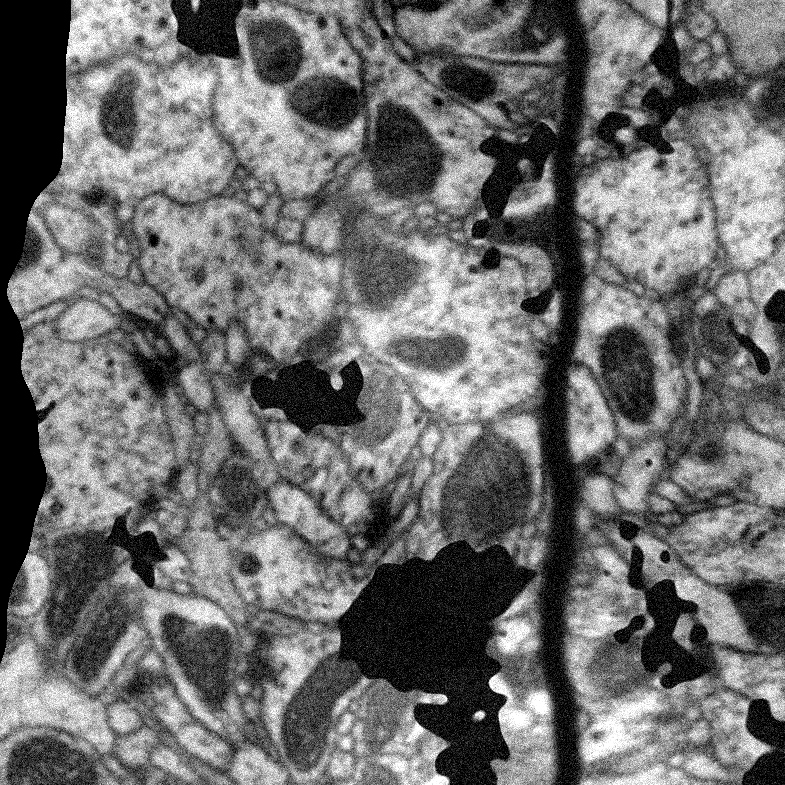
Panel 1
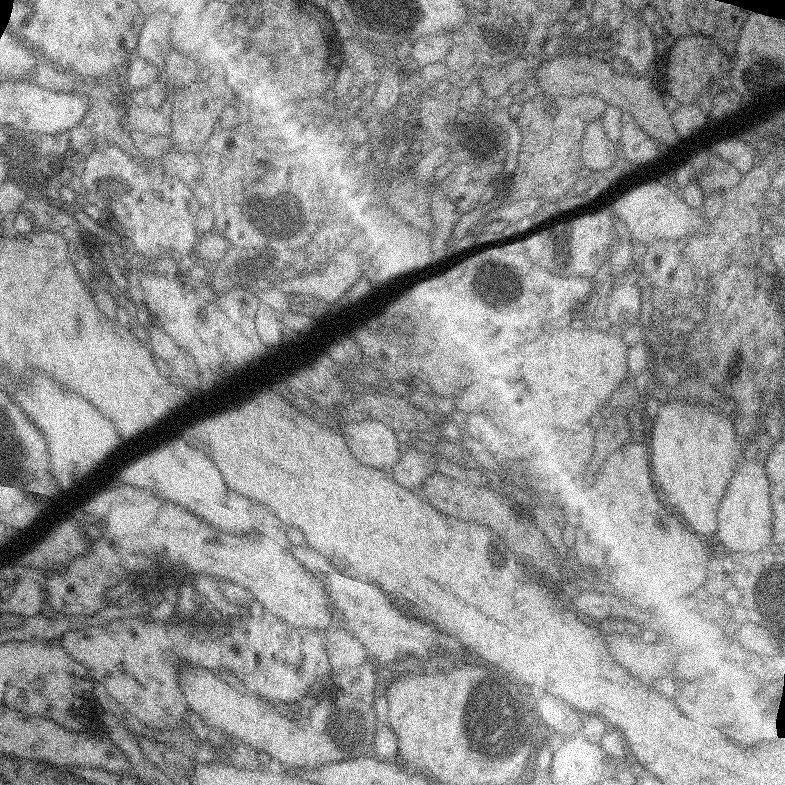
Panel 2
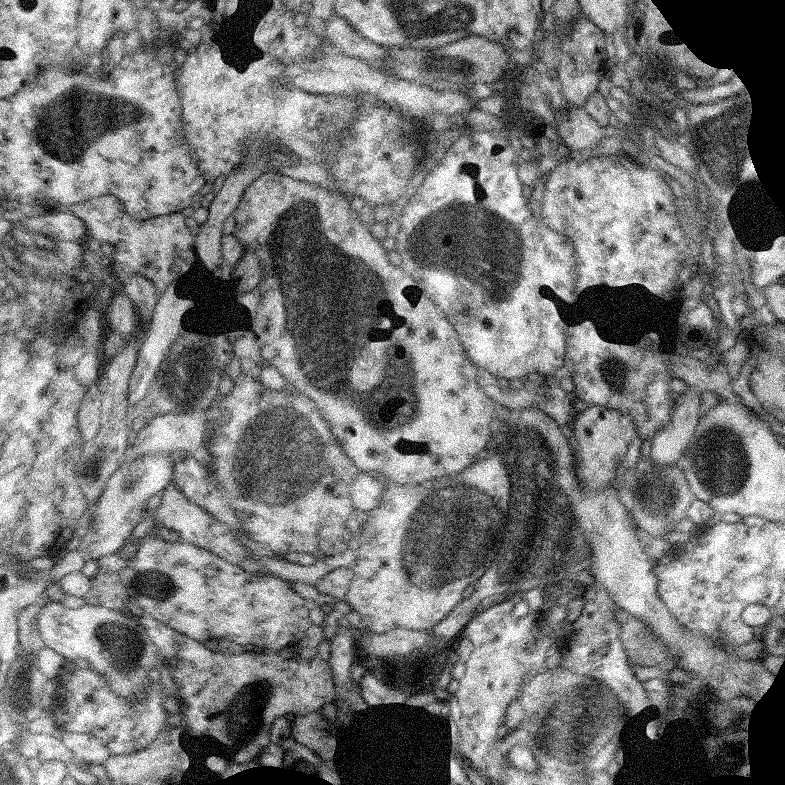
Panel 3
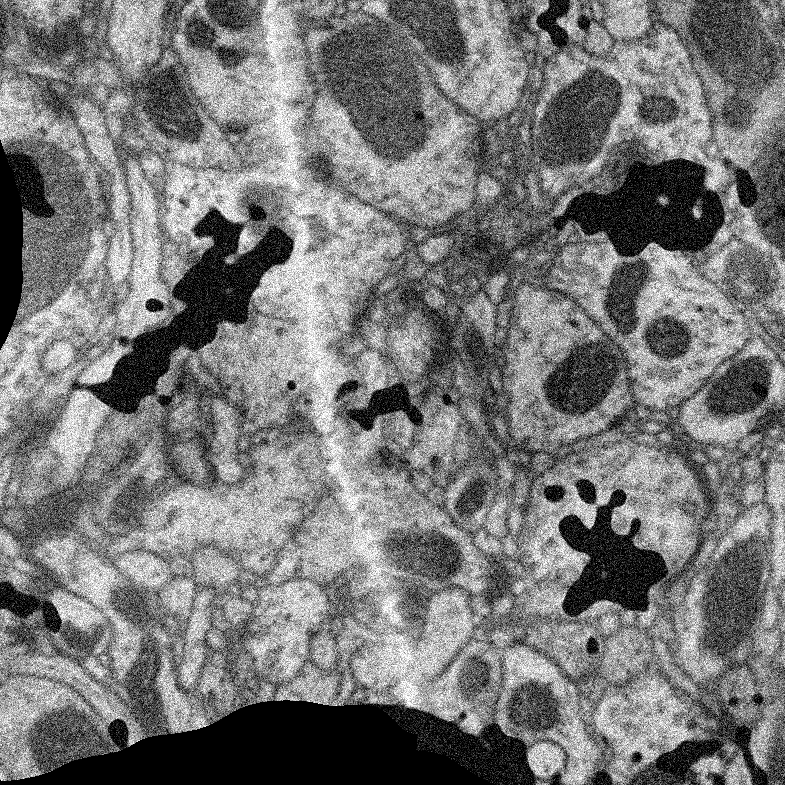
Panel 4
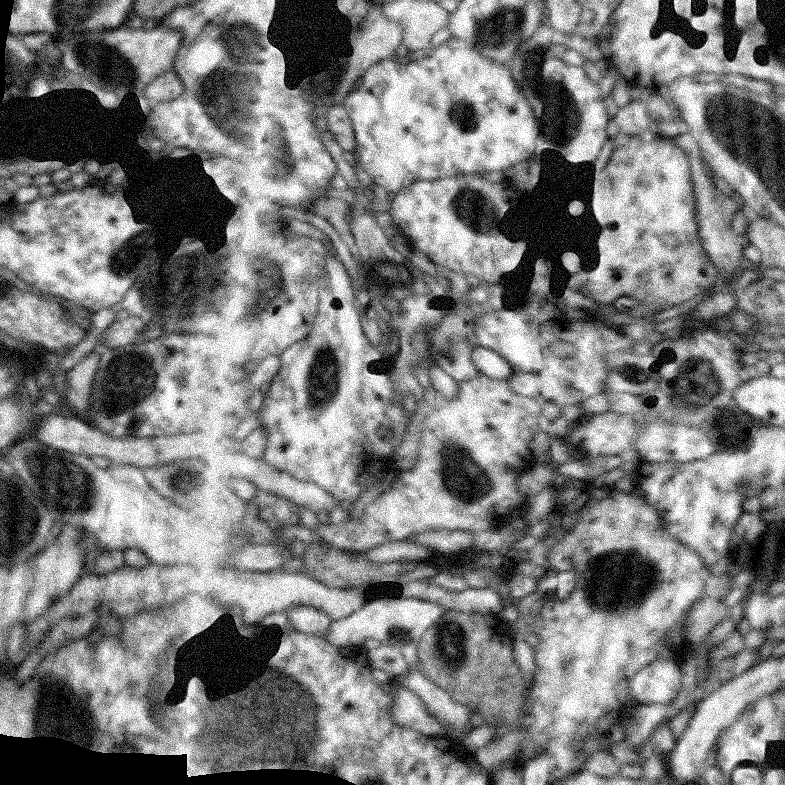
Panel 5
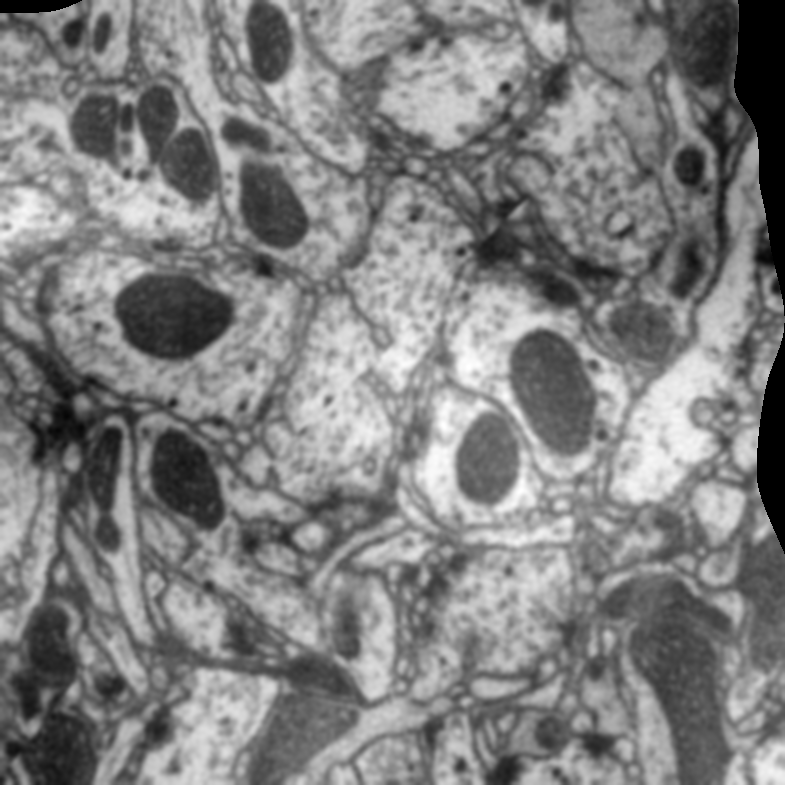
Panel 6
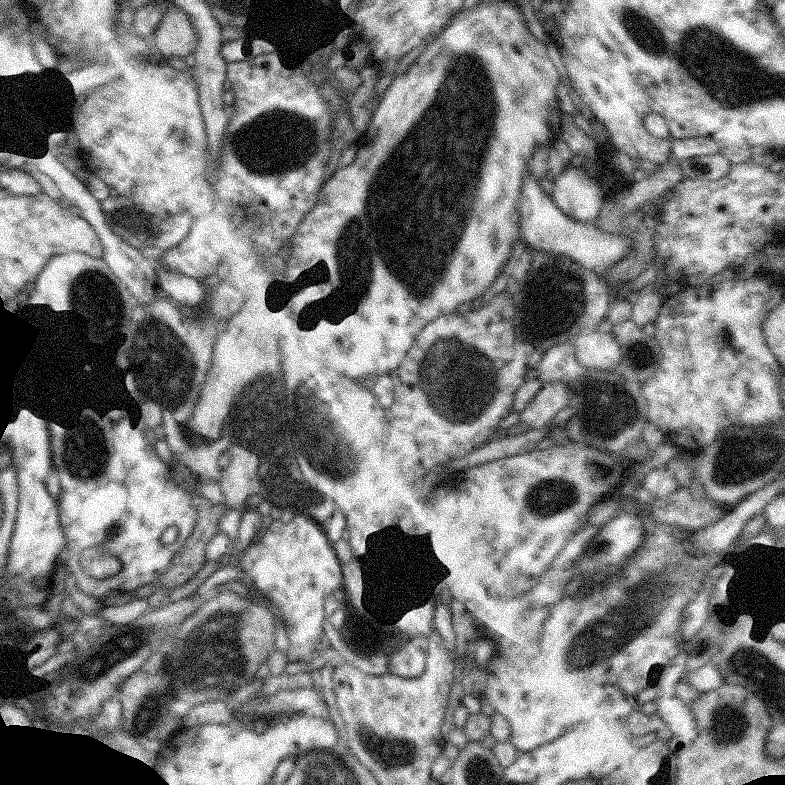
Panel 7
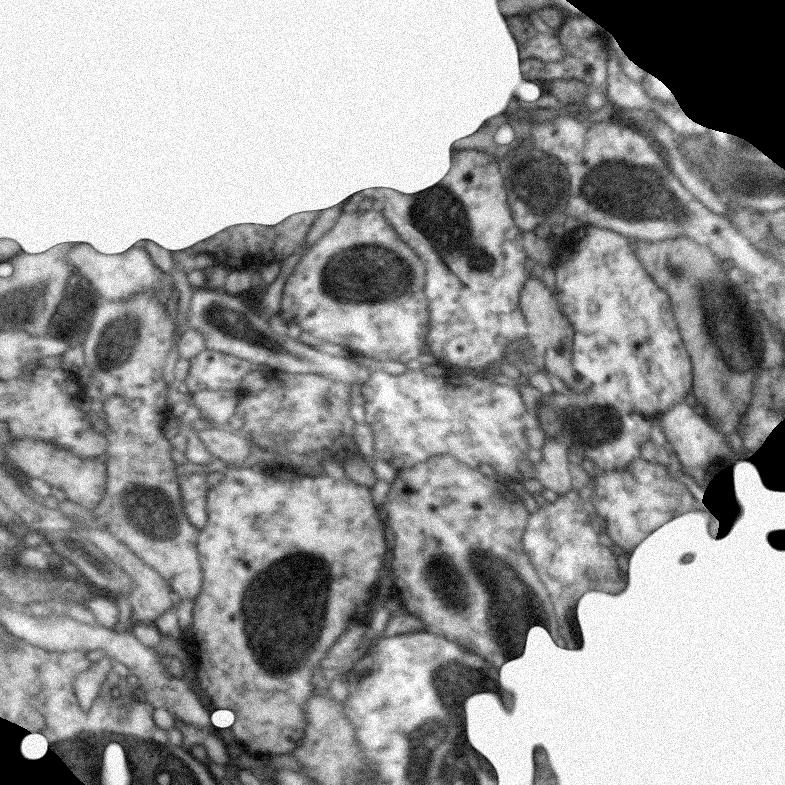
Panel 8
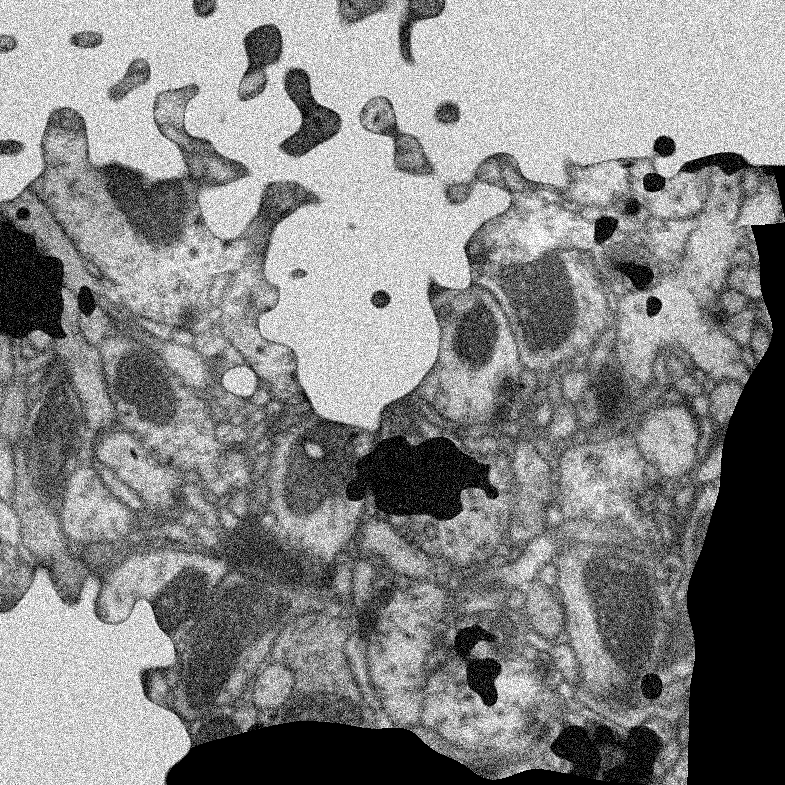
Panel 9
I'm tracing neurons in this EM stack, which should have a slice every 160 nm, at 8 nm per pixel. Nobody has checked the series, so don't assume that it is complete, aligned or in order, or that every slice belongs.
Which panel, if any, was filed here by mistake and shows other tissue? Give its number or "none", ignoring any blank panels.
2

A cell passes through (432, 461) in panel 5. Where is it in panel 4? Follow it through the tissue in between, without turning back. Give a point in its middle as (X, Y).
(260, 366)

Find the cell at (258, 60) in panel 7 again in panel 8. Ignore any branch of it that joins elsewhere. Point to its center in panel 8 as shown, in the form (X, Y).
(475, 421)

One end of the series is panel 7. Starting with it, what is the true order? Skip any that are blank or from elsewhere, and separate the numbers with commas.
7, 3, 1, 9, 6, 8, 4, 5

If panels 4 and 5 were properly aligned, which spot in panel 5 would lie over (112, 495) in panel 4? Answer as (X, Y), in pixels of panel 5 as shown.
(547, 647)

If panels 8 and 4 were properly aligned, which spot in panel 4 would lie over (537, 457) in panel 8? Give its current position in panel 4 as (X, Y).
(517, 139)

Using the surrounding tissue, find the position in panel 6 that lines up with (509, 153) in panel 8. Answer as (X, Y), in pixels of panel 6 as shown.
(664, 379)

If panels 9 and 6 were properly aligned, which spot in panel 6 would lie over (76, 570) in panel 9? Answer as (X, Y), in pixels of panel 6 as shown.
(128, 697)

